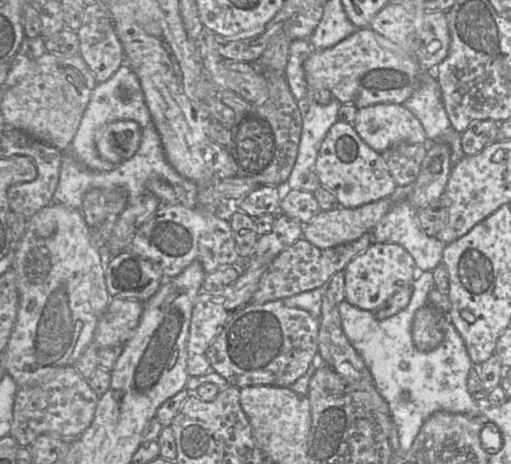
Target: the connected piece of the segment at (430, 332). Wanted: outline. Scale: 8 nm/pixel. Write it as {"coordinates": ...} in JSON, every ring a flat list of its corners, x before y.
{"coordinates":[[431,305,418,309,413,318,411,334,413,344,419,351,428,352,440,345,445,337,448,314]]}

